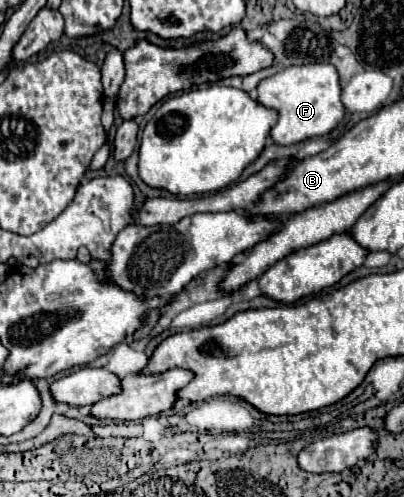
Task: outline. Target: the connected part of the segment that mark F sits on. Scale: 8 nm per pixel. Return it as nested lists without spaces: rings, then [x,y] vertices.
[[[309,64],[289,66],[275,76],[269,76],[257,86],[257,102],[265,108],[275,108],[279,122],[271,128],[269,136],[279,146],[291,146],[315,136],[329,134],[345,116],[341,104],[341,88],[335,66],[331,64]]]

